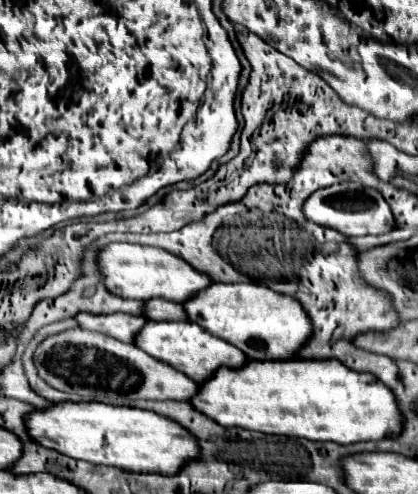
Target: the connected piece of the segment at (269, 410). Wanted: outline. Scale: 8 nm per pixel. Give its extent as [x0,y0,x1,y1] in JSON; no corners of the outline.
[190,359,402,445]

